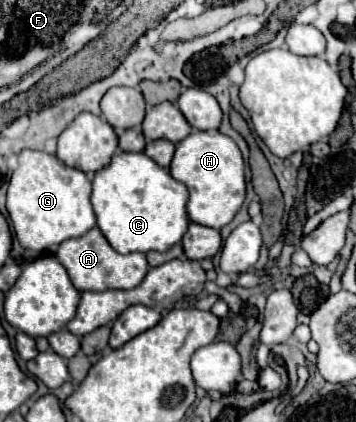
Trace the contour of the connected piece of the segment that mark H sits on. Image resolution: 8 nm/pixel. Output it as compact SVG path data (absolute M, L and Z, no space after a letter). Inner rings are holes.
M193 131L189 137L185 137L183 141L175 145L175 155L169 165L171 177L185 183L189 191L189 201L187 201L189 219L193 223L213 227L213 229L221 229L223 225L227 225L235 217L235 213L241 209L245 201L245 173L243 171L245 171L245 163L243 163L239 147L235 145L231 137L219 131Z

